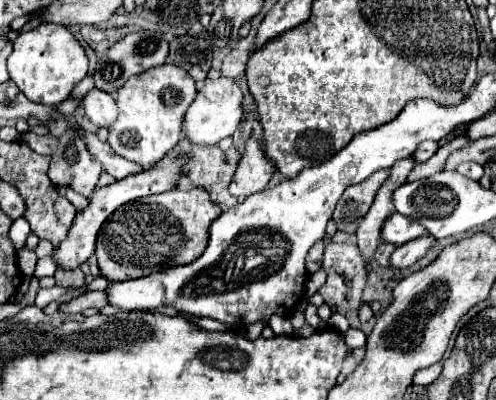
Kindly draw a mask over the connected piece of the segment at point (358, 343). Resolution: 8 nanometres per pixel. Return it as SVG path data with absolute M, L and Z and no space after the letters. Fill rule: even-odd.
M350 328L350 330L346 330L346 332L342 334L342 342L344 342L350 350L354 350L354 348L362 348L362 346L366 344L366 336L364 336L364 332L360 332L360 330L356 330L356 328Z

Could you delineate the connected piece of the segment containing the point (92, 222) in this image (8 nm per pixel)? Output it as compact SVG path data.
M166 156L156 168L152 170L144 170L136 176L128 176L124 180L116 180L112 182L110 186L104 186L104 188L98 188L94 190L94 194L90 196L88 200L88 206L84 210L80 210L74 218L74 224L68 232L68 236L54 248L52 252L52 258L54 258L54 264L56 268L62 268L62 270L76 270L78 266L82 266L92 254L94 254L94 242L96 242L96 236L98 236L98 230L102 226L102 222L122 204L126 202L132 202L136 198L144 198L144 196L152 196L152 194L160 194L160 192L168 192L174 188L174 182L176 178L180 176L180 168L182 168L182 162L184 158L182 156Z

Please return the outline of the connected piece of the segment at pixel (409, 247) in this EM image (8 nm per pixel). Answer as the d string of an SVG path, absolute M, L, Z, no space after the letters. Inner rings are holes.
M432 236L416 238L416 240L412 240L412 242L406 242L406 244L398 246L398 248L394 250L394 254L390 256L390 268L394 268L394 270L404 270L404 268L412 266L412 264L418 262L432 246L434 246L434 238L432 238Z

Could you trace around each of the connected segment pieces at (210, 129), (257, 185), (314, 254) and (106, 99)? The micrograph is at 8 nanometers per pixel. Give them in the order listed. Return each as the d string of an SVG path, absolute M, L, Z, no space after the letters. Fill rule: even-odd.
M208 78L184 116L184 132L190 144L216 146L220 140L234 134L240 120L242 120L242 92L238 84L230 78L216 78L216 80Z
M250 136L244 144L244 154L230 182L230 194L236 198L246 198L254 192L264 190L270 178L272 178L272 162L264 156L260 142L254 136Z
M318 240L318 242L310 248L310 252L308 252L308 256L306 256L306 270L308 270L310 274L314 274L314 272L318 272L318 270L322 268L322 252L324 252L324 242Z
M92 88L84 96L82 106L84 106L90 122L96 124L98 128L108 128L118 118L118 108L116 108L114 96L110 96L108 92L100 92L98 88Z

